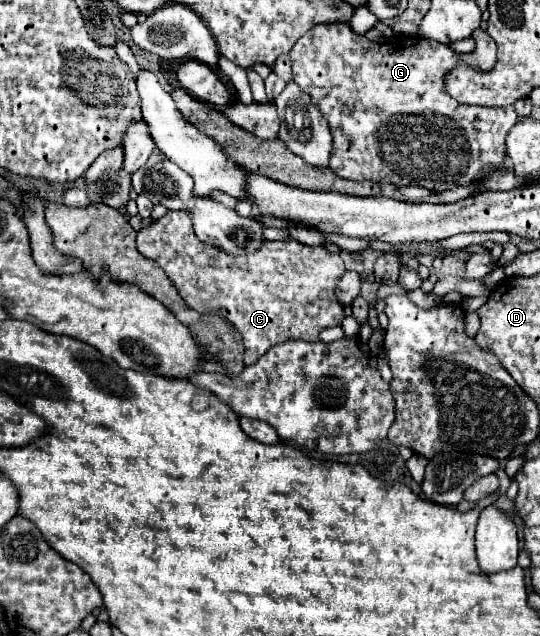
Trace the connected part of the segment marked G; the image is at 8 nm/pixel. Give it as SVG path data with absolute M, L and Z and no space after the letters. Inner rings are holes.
M339 22L339 24L317 24L315 28L311 28L303 38L299 38L295 42L295 46L291 48L289 56L293 62L293 82L299 84L299 88L303 88L303 92L307 92L313 100L313 104L319 108L319 112L323 114L323 118L329 122L331 134L333 134L333 152L331 152L331 164L329 168L345 180L355 180L355 182L377 182L377 184L411 184L411 186L423 186L429 190L445 190L449 186L467 186L471 184L473 178L477 178L481 174L481 170L485 170L487 166L503 166L507 152L505 152L505 136L509 132L509 126L513 126L517 122L517 114L513 106L507 108L483 108L483 106L465 106L455 102L445 90L443 90L443 76L455 68L455 64L461 60L465 62L467 58L495 58L495 42L491 40L491 36L477 28L471 38L475 40L475 50L467 52L467 54L457 54L453 52L449 46L439 44L435 40L427 40L423 36L395 36L391 42L371 42L365 36L359 36L353 32L353 28L349 26L349 22Z

